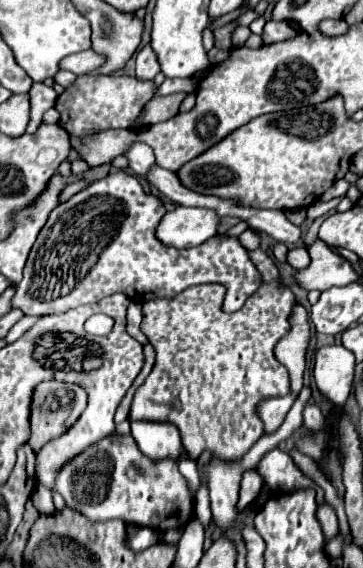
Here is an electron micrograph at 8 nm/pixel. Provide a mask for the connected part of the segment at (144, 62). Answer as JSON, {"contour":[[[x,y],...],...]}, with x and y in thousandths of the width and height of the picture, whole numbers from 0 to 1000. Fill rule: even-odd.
{"contour":[[[408,76],[375,97],[375,136],[386,136],[386,139],[424,139],[435,125],[441,125],[435,100],[430,100],[430,93],[419,90],[419,83]]]}

